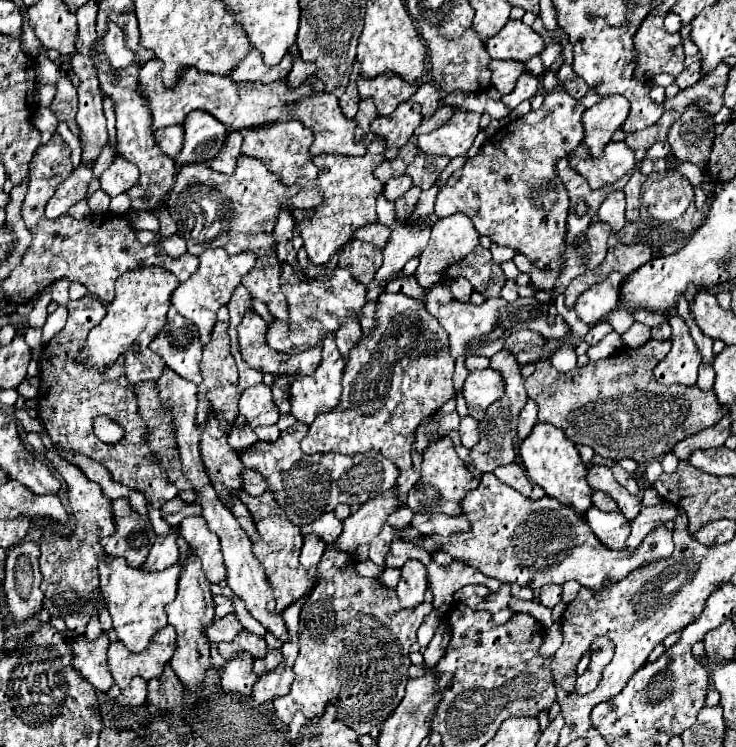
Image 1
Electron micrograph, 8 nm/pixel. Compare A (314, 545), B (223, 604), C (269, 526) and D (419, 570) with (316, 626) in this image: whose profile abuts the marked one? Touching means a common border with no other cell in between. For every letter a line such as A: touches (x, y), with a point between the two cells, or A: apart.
A: touches (319, 562)
B: apart
C: touches (312, 589)
D: touches (404, 607)

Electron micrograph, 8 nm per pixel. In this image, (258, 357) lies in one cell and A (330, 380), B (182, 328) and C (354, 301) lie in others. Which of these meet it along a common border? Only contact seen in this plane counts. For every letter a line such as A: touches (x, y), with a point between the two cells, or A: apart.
A: touches (314, 369)
B: apart
C: touches (282, 351)

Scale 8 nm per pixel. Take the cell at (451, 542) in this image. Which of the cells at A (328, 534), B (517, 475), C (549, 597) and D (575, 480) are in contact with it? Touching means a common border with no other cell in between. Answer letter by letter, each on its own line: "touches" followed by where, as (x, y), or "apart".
A: apart
B: touches (510, 486)
C: touches (550, 583)
D: touches (565, 505)

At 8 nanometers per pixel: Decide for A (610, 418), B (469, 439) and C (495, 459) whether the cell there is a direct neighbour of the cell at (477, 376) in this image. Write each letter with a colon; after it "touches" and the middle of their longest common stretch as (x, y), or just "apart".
A: apart
B: touches (473, 417)
C: touches (501, 396)

